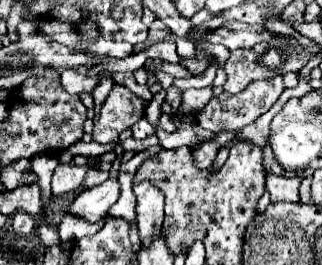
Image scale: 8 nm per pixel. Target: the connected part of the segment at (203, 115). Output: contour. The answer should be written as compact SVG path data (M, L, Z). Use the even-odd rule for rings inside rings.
M274 76L268 80L256 80L250 86L246 86L238 94L226 94L222 92L220 96L214 96L198 114L196 114L196 124L210 130L210 132L222 132L222 130L240 130L246 124L252 124L258 116L270 110L270 106L280 98L284 92L284 82L282 76Z

